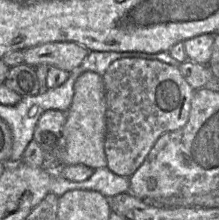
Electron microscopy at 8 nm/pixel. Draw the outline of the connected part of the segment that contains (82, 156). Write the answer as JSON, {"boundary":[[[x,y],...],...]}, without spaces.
{"boundary":[[[93,71],[82,73],[74,84],[72,104],[66,112],[66,148],[60,166],[84,164],[93,169],[107,167],[104,151],[106,135],[106,97],[103,78]]]}

